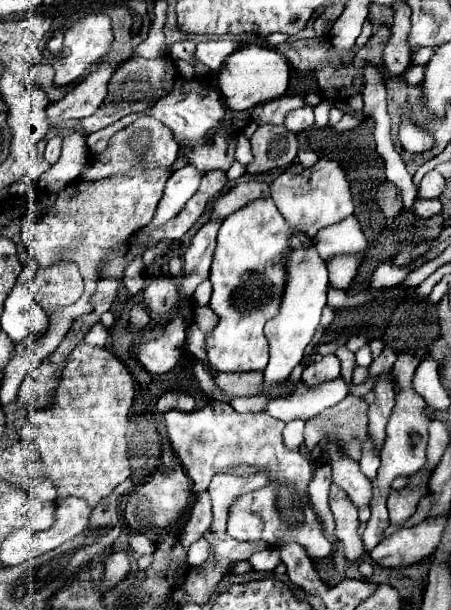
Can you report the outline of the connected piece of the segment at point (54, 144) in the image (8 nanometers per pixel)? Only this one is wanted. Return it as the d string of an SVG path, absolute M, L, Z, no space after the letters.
M55 135L55 137L51 137L51 139L47 141L45 159L47 159L49 163L55 163L55 161L59 159L59 155L61 155L61 141L63 141L61 135Z

